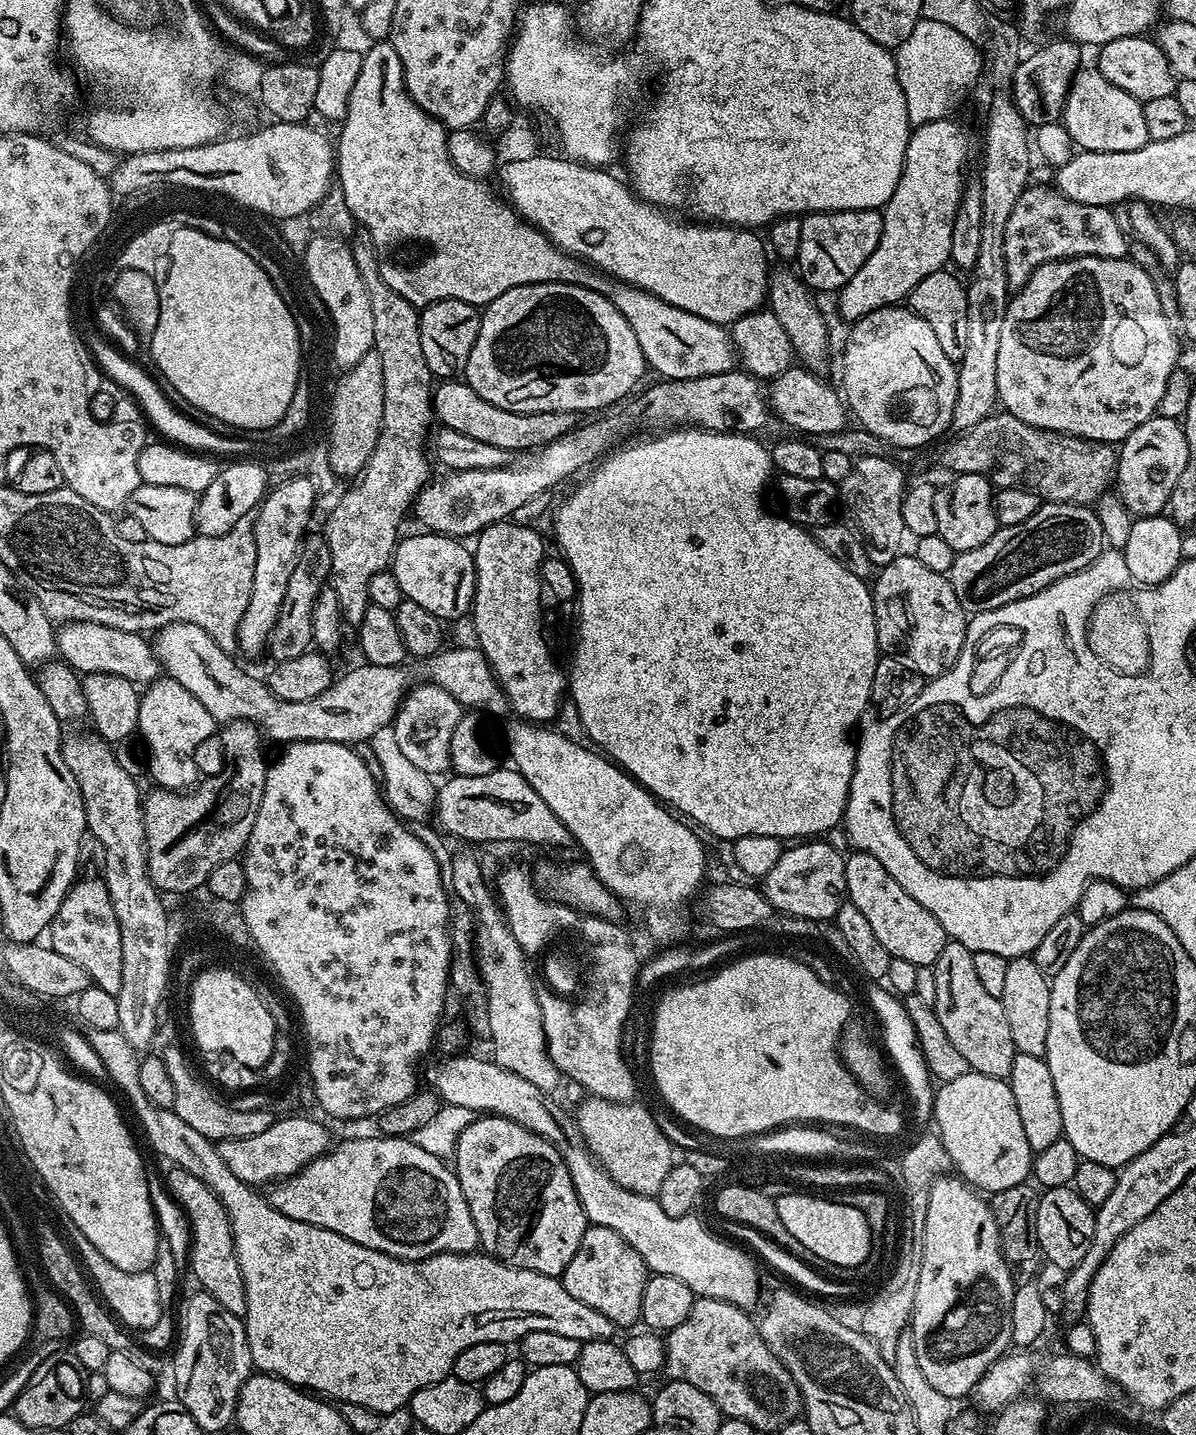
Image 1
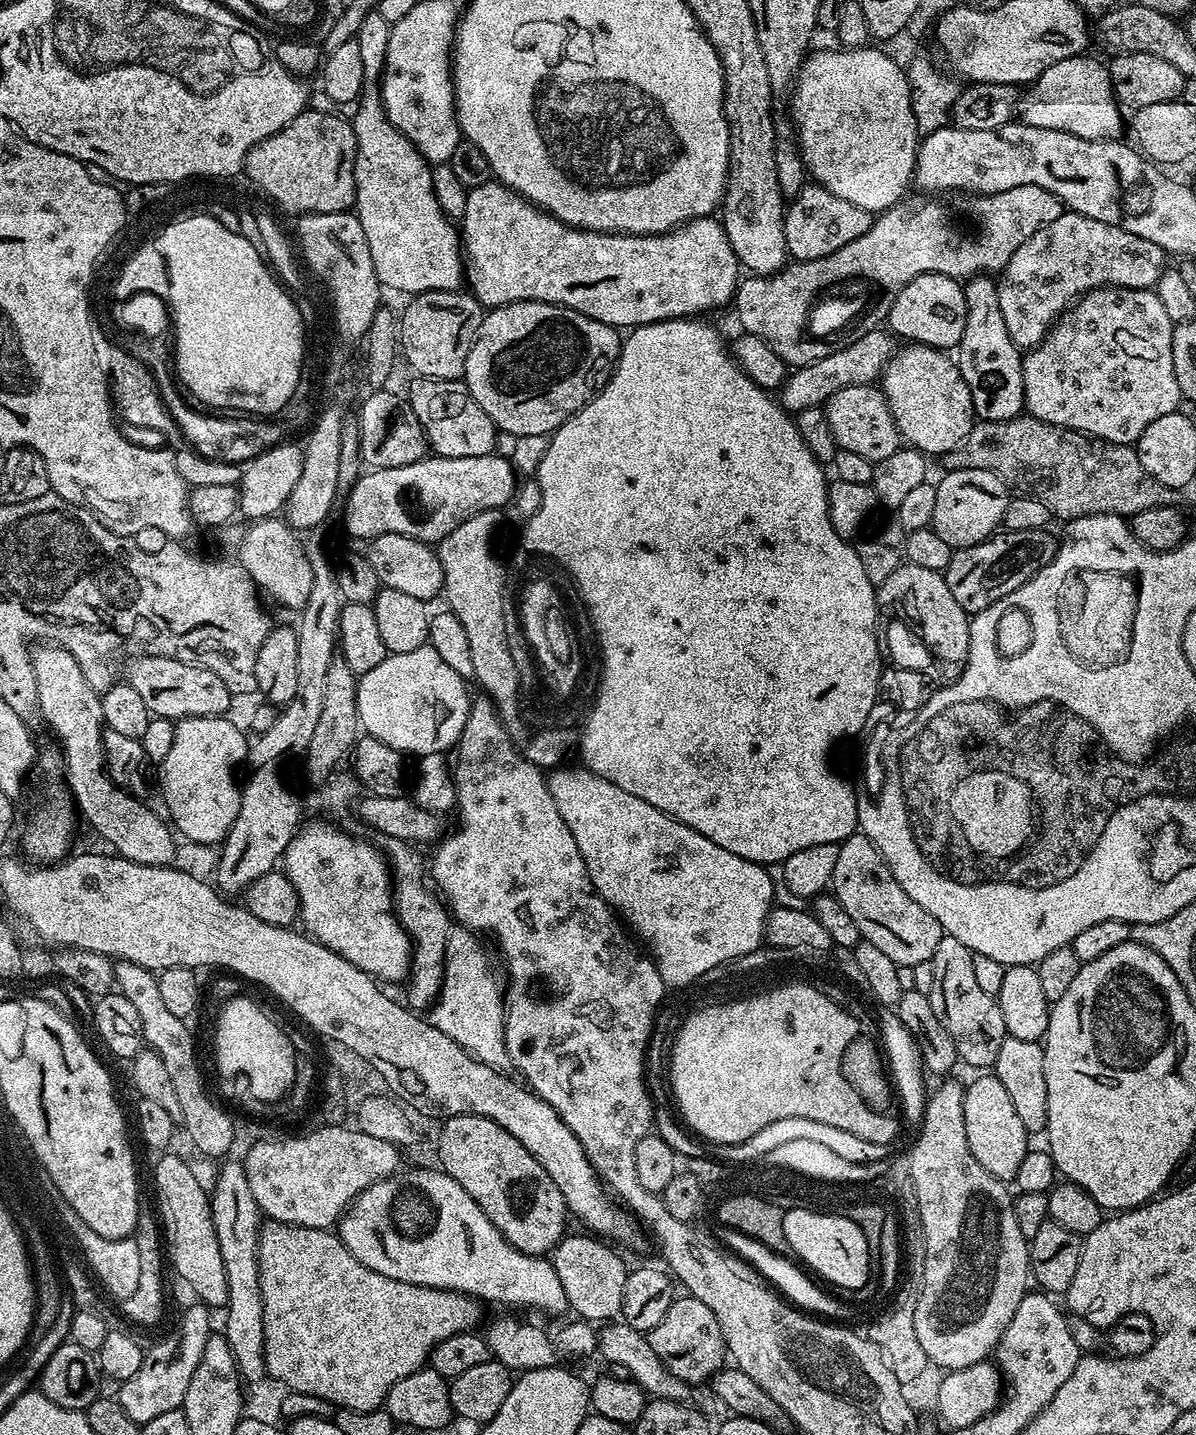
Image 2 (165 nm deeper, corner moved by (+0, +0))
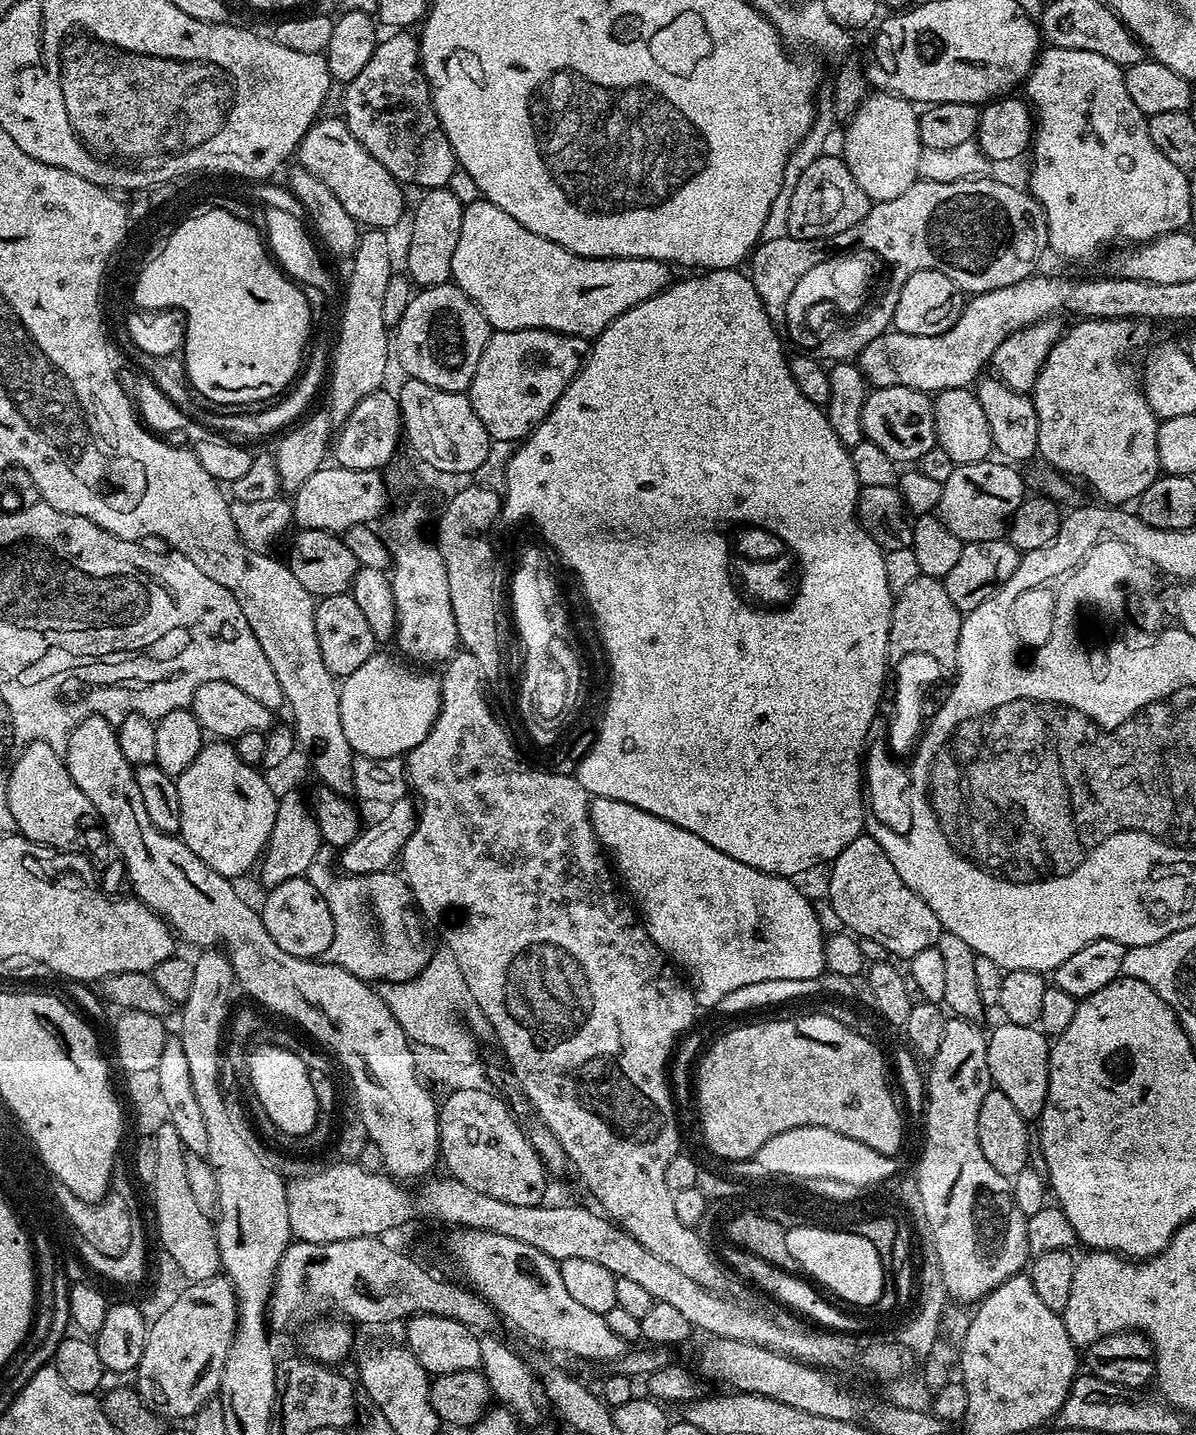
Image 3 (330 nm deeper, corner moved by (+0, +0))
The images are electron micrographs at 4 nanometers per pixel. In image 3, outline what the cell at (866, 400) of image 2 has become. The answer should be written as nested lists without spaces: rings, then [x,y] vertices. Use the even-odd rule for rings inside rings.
[[[886,386],[872,388],[862,406],[862,430],[864,439],[874,442],[897,465],[908,466],[919,462],[926,450],[937,447],[934,422],[933,397],[910,386]]]

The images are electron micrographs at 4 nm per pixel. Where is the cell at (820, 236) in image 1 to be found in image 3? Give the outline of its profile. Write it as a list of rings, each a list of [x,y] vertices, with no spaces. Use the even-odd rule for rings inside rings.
[[[823,154],[803,171],[798,186],[790,197],[788,235],[807,240],[837,236],[850,230],[850,226],[858,226],[858,222],[866,218],[873,203],[866,190],[862,190],[862,186],[854,182],[854,174],[850,174],[850,170],[839,155]]]

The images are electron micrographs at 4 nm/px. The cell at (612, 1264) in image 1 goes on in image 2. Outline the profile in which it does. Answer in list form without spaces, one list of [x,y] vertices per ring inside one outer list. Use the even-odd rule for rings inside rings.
[[[565,1235],[564,1239],[552,1249],[550,1259],[554,1266],[554,1274],[558,1274],[558,1282],[562,1282],[562,1290],[566,1290],[568,1307],[579,1319],[589,1322],[608,1322],[620,1316],[622,1306],[622,1290],[626,1290],[626,1278],[628,1277],[629,1265],[624,1265],[624,1260],[616,1252],[587,1240],[584,1236]]]

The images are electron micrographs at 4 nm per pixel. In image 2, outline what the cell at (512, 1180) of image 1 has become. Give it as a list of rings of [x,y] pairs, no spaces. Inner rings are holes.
[[[450,1116],[441,1124],[444,1125],[440,1128],[440,1141],[436,1144],[437,1150],[440,1151],[439,1167],[447,1176],[454,1178],[454,1182],[458,1182],[458,1186],[462,1186],[462,1190],[466,1190],[466,1194],[474,1198],[474,1202],[478,1202],[482,1214],[486,1214],[486,1218],[490,1218],[490,1222],[498,1226],[502,1238],[506,1238],[510,1246],[527,1256],[547,1257],[564,1239],[564,1219],[569,1219],[570,1216],[562,1198],[562,1190],[554,1186],[554,1178],[546,1174],[534,1154],[530,1154],[530,1150],[526,1150],[526,1146],[522,1146],[522,1142],[514,1138],[514,1134],[502,1130],[502,1126],[498,1126],[498,1122],[490,1118]]]

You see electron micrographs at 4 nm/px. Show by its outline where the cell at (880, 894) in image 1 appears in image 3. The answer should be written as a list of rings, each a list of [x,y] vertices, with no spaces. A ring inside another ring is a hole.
[[[861,834],[858,838],[854,838],[854,842],[850,842],[850,846],[846,846],[846,850],[842,850],[842,854],[838,854],[838,858],[831,861],[831,868],[826,899],[838,912],[849,933],[857,937],[874,938],[874,942],[886,946],[886,950],[893,957],[904,956],[903,958],[911,958],[914,954],[918,954],[918,950],[933,947],[939,940],[942,929],[934,910],[930,910],[930,906],[926,906],[926,902],[922,902],[922,898],[914,894],[914,890],[910,890],[910,886],[906,886],[902,878],[898,878],[894,862],[886,858],[882,846],[878,846],[873,836]]]

